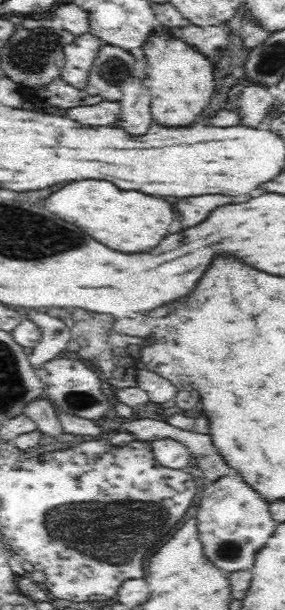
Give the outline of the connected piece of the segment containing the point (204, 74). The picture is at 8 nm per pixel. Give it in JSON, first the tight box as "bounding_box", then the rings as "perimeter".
{"bounding_box":[139,23,214,127],"perimeter":[[[159,23],[150,29],[139,51],[144,55],[145,78],[143,83],[150,91],[151,116],[155,123],[184,127],[190,126],[209,105],[214,89],[212,76],[214,63],[186,39],[178,37],[173,27]]]}

